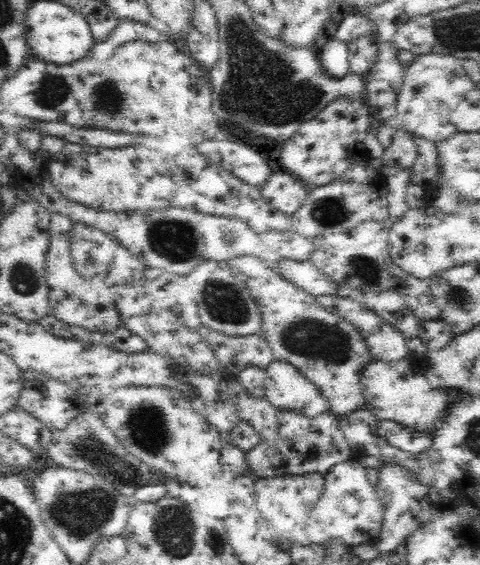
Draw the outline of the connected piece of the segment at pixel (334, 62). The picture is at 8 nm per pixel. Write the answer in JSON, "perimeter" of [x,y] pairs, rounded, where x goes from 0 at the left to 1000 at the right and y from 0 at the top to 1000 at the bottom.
{"perimeter":[[[685,60],[660,78],[663,99],[673,120],[690,133],[717,136],[731,129],[727,124],[729,92],[723,74],[698,69]]]}

